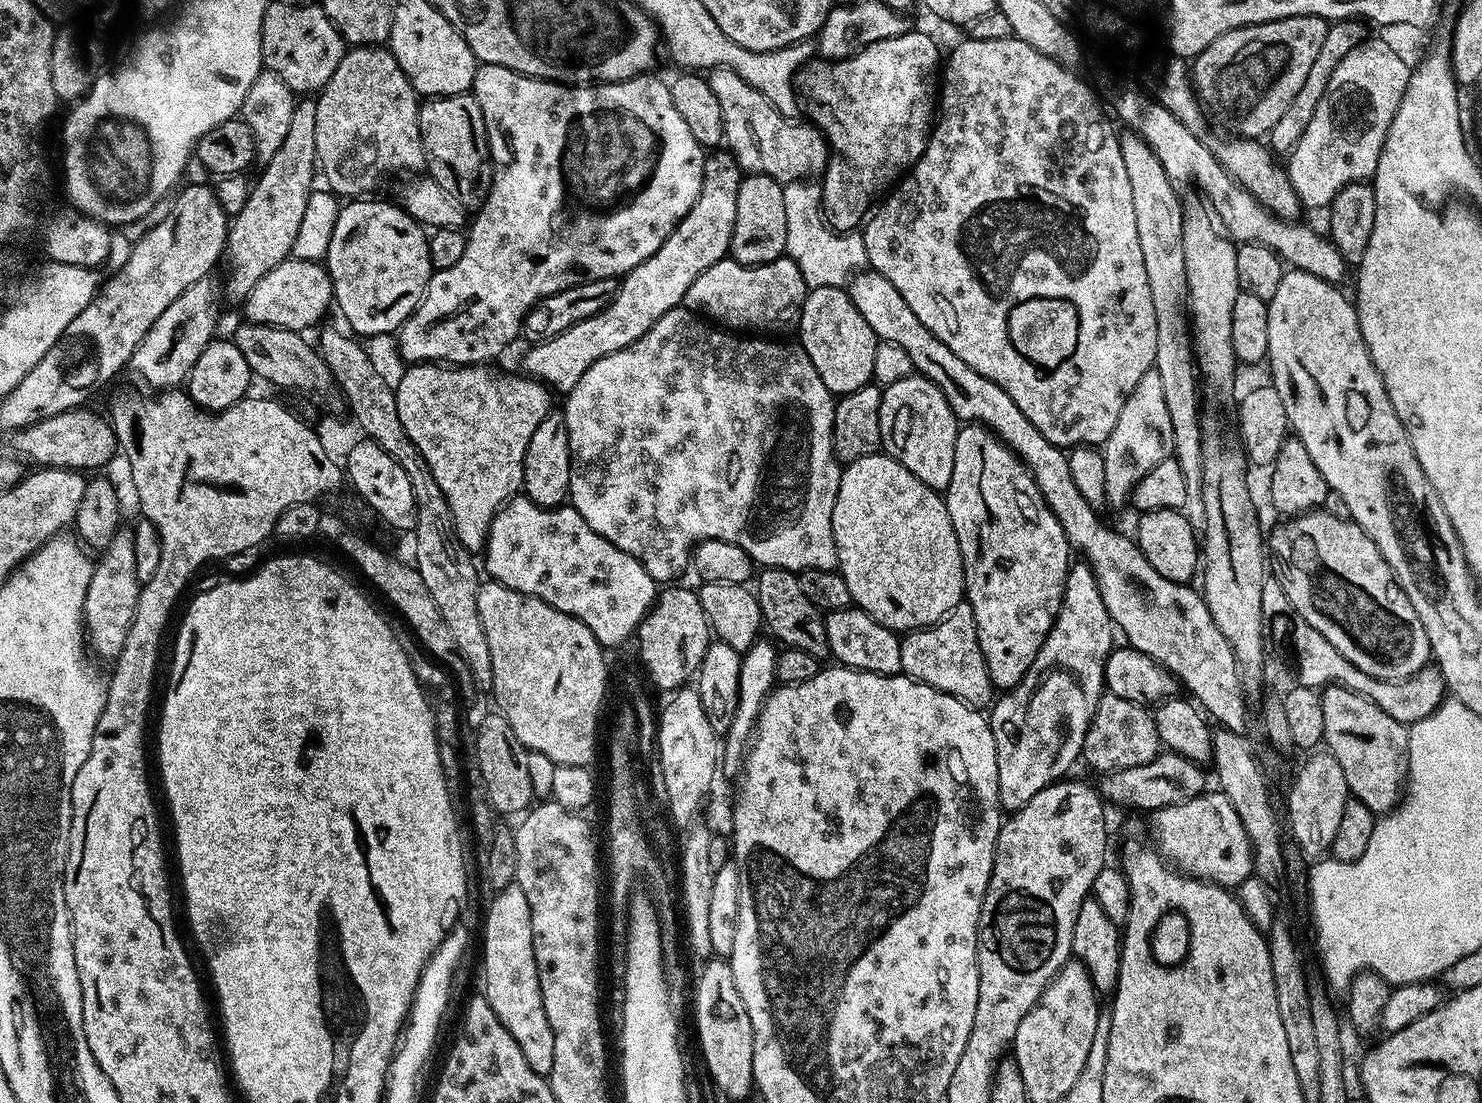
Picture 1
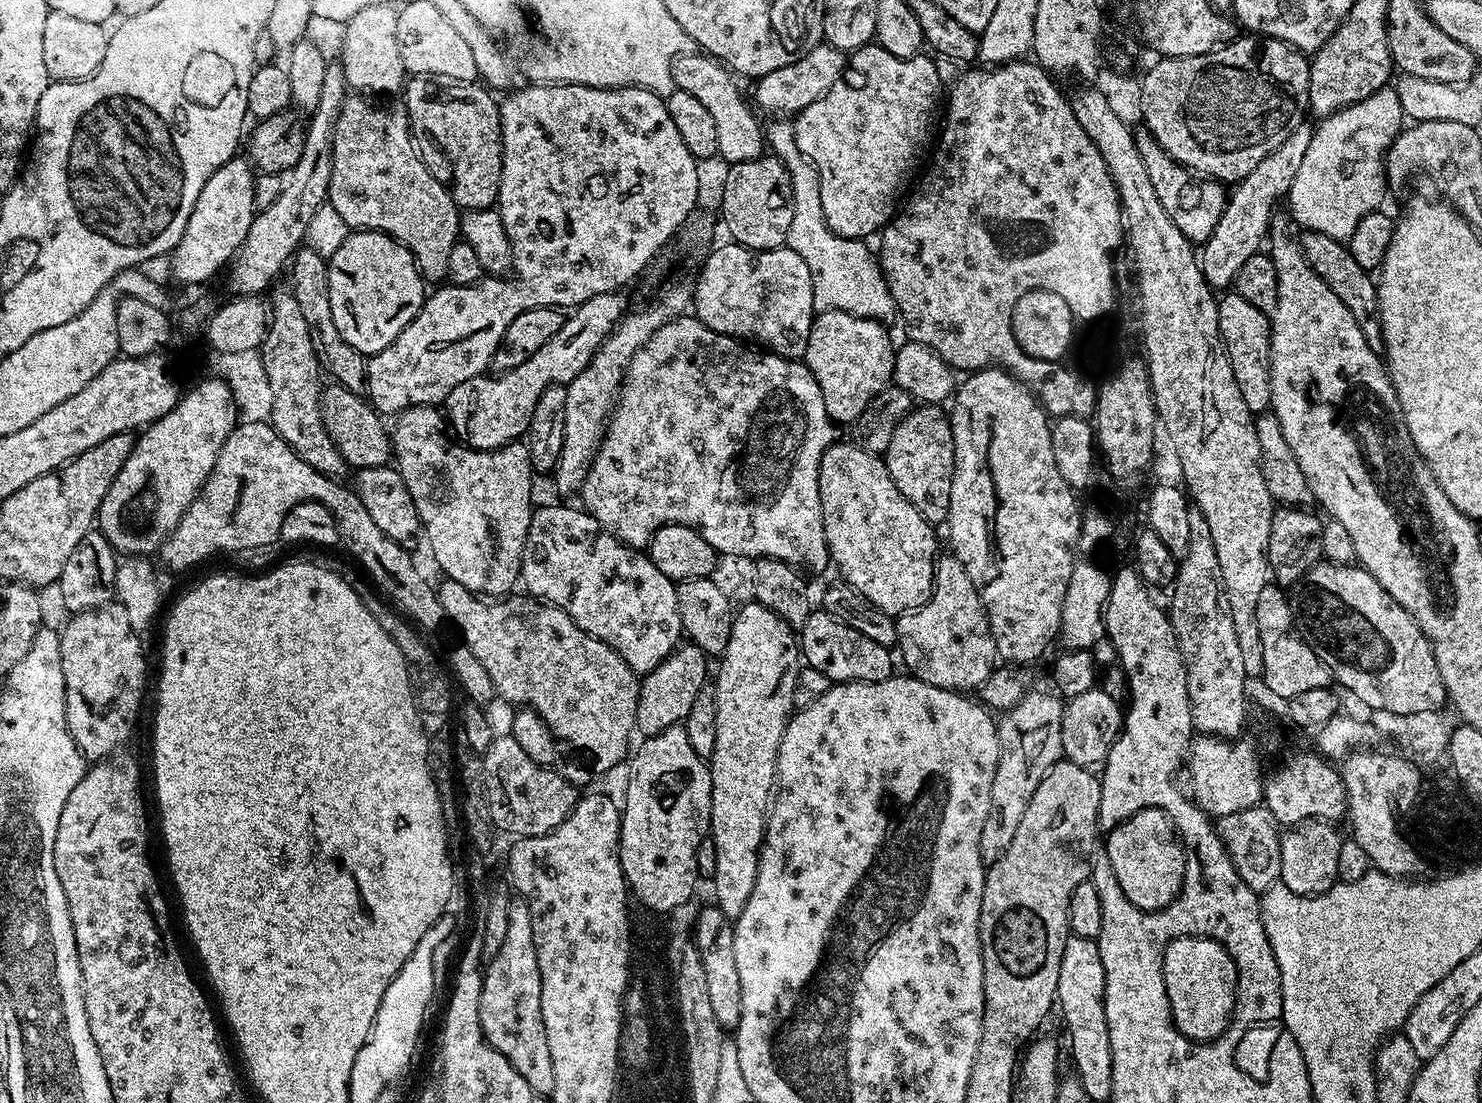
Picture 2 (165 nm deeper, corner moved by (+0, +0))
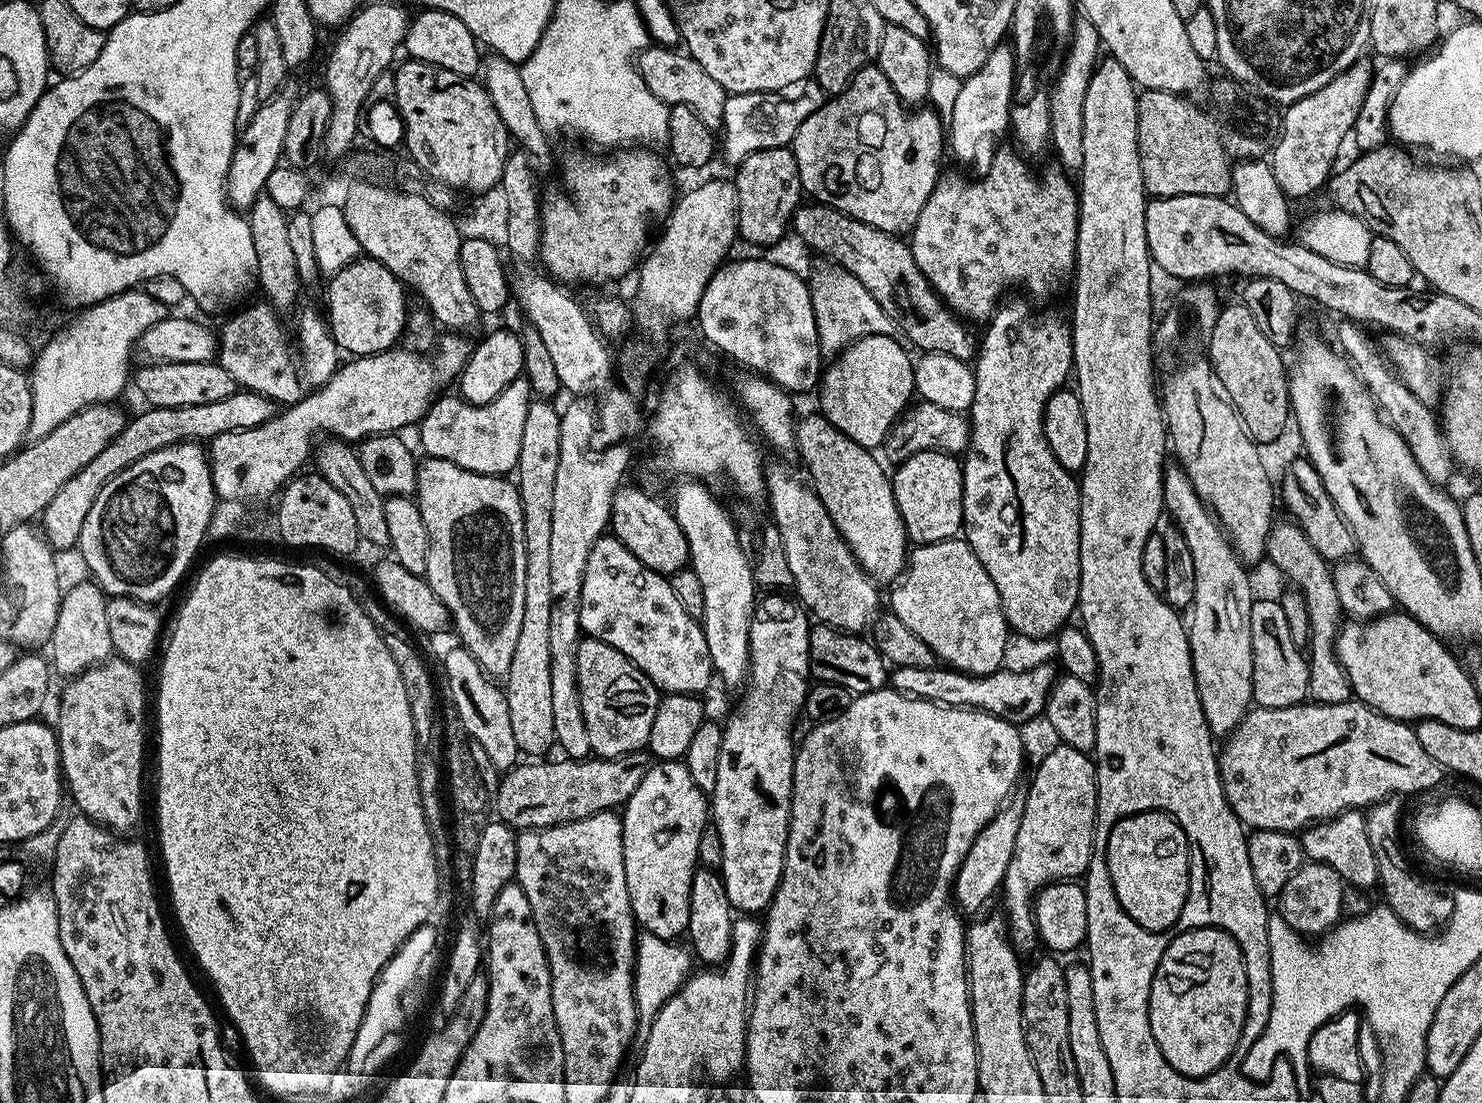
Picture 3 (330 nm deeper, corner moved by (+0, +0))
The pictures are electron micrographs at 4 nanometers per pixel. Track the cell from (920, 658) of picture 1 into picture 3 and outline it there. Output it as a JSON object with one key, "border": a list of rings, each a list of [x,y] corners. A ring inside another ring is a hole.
{"border":[[[953,538],[934,542],[933,544],[915,545],[908,553],[908,563],[904,571],[896,577],[892,588],[892,604],[890,611],[902,618],[926,646],[935,654],[937,661],[943,662],[957,672],[968,672],[971,676],[989,676],[992,672],[1001,671],[1004,651],[1008,648],[1010,629],[1004,617],[1002,602],[998,598],[998,590],[994,582],[990,582],[990,574],[986,574],[986,566],[978,562],[978,554],[963,538]]]}

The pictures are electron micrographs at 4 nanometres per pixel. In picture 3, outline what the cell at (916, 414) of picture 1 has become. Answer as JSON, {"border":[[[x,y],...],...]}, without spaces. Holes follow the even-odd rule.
{"border":[[[938,449],[915,452],[895,465],[890,479],[904,529],[913,545],[933,544],[961,535],[964,527],[964,469],[961,461]]]}

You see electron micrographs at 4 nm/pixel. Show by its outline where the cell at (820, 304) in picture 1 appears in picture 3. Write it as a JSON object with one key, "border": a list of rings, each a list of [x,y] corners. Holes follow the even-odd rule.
{"border":[[[864,336],[849,344],[829,368],[827,365],[823,369],[818,385],[819,411],[858,446],[879,449],[897,418],[909,407],[916,390],[916,370],[907,351],[896,336]]]}

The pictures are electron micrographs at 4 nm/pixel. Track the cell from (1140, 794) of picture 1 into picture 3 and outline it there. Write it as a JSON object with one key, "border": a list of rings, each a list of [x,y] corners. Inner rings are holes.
{"border":[[[1355,698],[1341,704],[1305,702],[1294,706],[1286,706],[1285,708],[1253,707],[1242,718],[1240,725],[1233,732],[1228,733],[1223,744],[1219,749],[1218,759],[1220,761],[1220,781],[1222,782],[1222,790],[1226,794],[1226,802],[1232,807],[1238,819],[1244,823],[1245,829],[1258,832],[1278,830],[1279,832],[1296,834],[1313,824],[1333,820],[1335,816],[1340,816],[1343,812],[1367,810],[1373,804],[1378,804],[1381,800],[1387,800],[1390,796],[1405,794],[1404,792],[1427,793],[1441,783],[1446,776],[1445,769],[1440,767],[1440,763],[1434,758],[1430,758],[1430,754],[1426,754],[1426,750],[1422,750],[1422,742],[1418,742],[1416,729],[1411,723],[1402,720],[1391,720],[1389,716],[1384,716],[1381,712],[1375,712],[1373,708],[1360,703]]]}

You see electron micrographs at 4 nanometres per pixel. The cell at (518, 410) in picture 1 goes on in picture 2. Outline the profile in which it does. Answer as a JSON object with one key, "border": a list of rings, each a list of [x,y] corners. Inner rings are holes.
{"border":[[[419,404],[399,413],[395,420],[396,429],[393,427],[390,432],[394,466],[402,474],[402,482],[406,482],[410,498],[414,498],[423,539],[426,544],[428,540],[432,547],[437,566],[444,571],[447,579],[462,582],[466,590],[478,596],[503,598],[509,595],[520,580],[522,550],[534,511],[534,469],[527,443],[513,442],[491,452],[469,448],[467,443],[453,439],[446,427],[445,413],[436,406]]]}

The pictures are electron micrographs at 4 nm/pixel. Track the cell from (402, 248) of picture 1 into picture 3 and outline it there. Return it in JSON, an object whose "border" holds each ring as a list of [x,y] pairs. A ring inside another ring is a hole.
{"border":[[[357,258],[342,270],[331,273],[328,284],[328,312],[326,319],[332,337],[345,353],[373,356],[376,352],[389,351],[401,339],[410,311],[404,297],[405,285],[382,262]]]}

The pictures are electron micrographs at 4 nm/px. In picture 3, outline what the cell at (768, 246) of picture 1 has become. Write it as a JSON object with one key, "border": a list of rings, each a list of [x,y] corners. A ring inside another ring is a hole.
{"border":[[[791,147],[767,148],[750,154],[741,162],[734,172],[734,183],[738,190],[738,236],[748,244],[776,244],[789,231],[792,217],[802,203],[802,189],[798,162],[794,158]]]}

